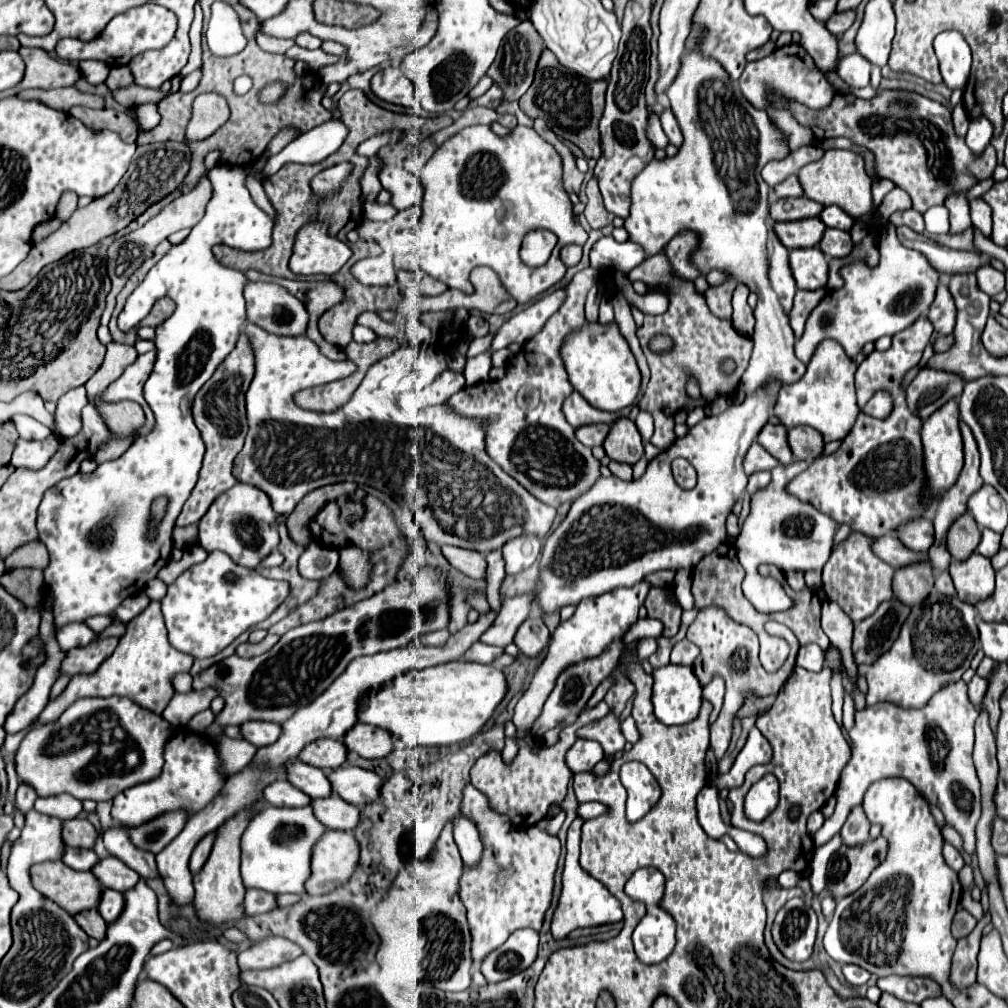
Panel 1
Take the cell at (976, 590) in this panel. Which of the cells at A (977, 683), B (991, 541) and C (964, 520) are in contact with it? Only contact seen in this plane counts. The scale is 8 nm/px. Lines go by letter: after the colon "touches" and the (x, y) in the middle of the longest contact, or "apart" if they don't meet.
A: apart
B: touches (983, 554)
C: touches (966, 558)

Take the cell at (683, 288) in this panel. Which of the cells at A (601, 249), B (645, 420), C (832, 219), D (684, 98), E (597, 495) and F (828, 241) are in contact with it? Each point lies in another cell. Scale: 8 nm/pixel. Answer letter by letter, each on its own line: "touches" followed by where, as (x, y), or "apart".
A: touches (635, 266)
B: touches (652, 421)
C: apart
D: touches (748, 361)
E: touches (669, 445)
F: apart

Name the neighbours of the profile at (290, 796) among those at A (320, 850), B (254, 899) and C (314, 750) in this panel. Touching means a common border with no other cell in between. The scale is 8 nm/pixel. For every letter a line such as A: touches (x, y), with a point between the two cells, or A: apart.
A: apart
B: apart
C: apart

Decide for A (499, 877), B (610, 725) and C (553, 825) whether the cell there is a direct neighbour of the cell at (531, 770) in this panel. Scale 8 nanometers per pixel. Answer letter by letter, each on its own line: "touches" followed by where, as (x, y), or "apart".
A: touches (497, 809)
B: touches (589, 722)
C: touches (541, 818)

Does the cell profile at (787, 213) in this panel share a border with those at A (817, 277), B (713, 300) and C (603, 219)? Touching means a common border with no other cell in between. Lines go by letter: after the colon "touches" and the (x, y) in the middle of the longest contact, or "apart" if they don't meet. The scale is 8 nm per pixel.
A: apart
B: apart
C: apart

